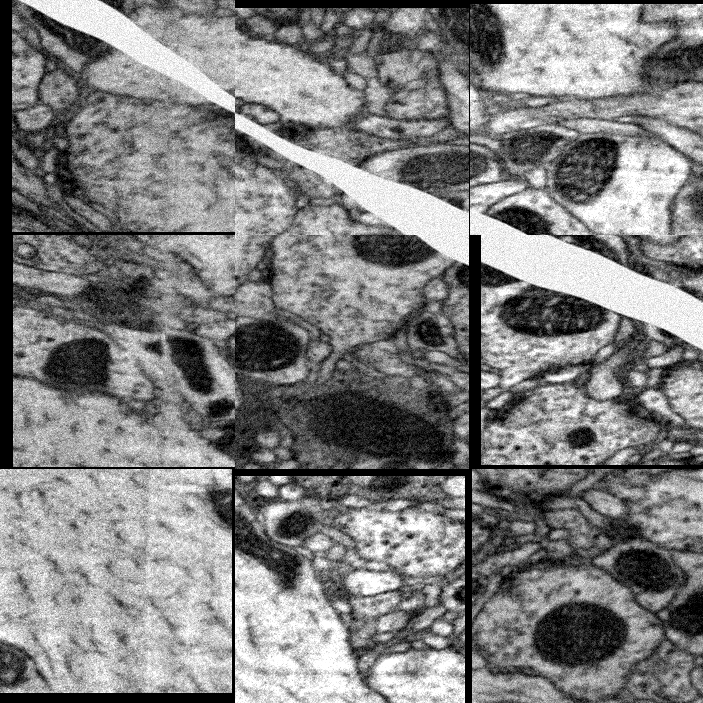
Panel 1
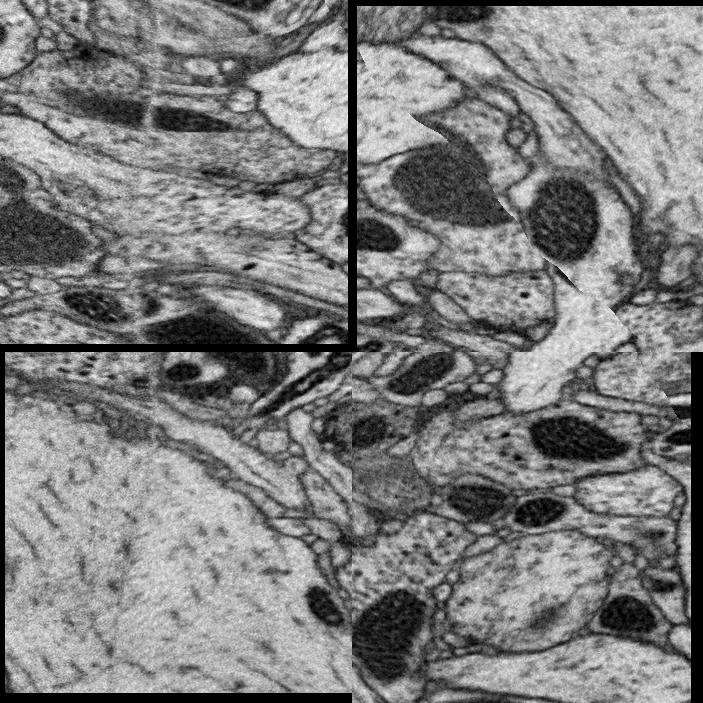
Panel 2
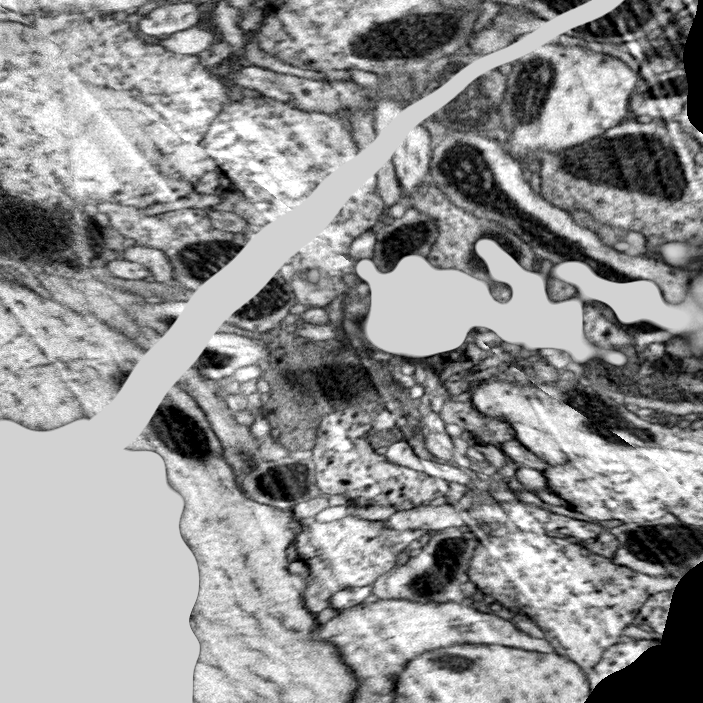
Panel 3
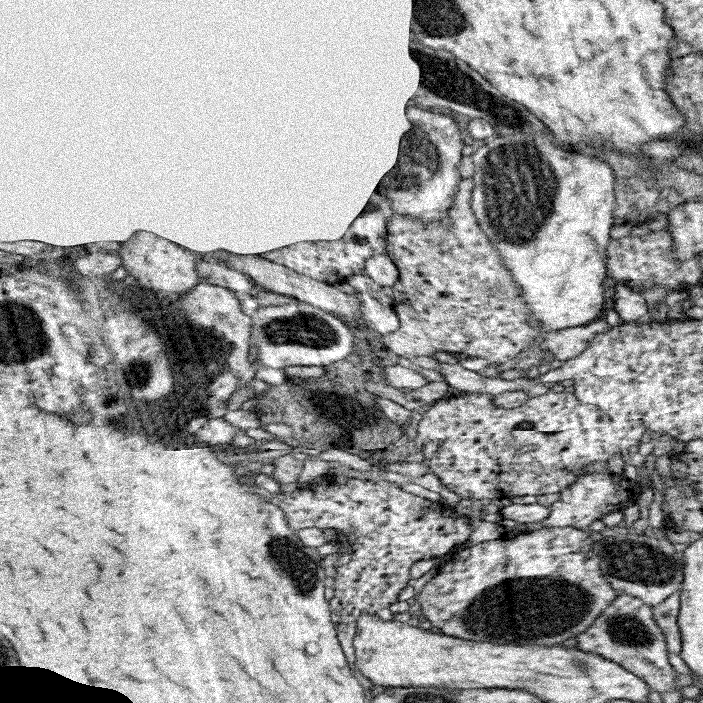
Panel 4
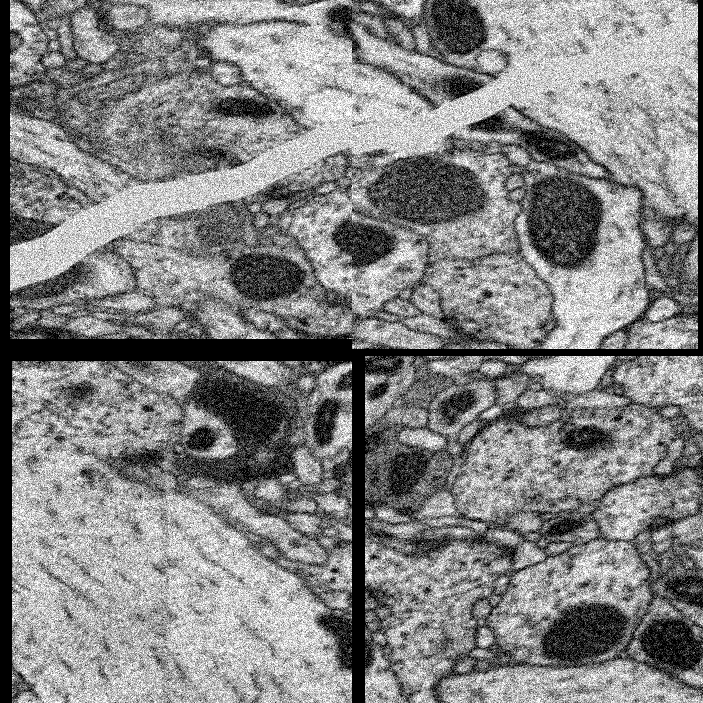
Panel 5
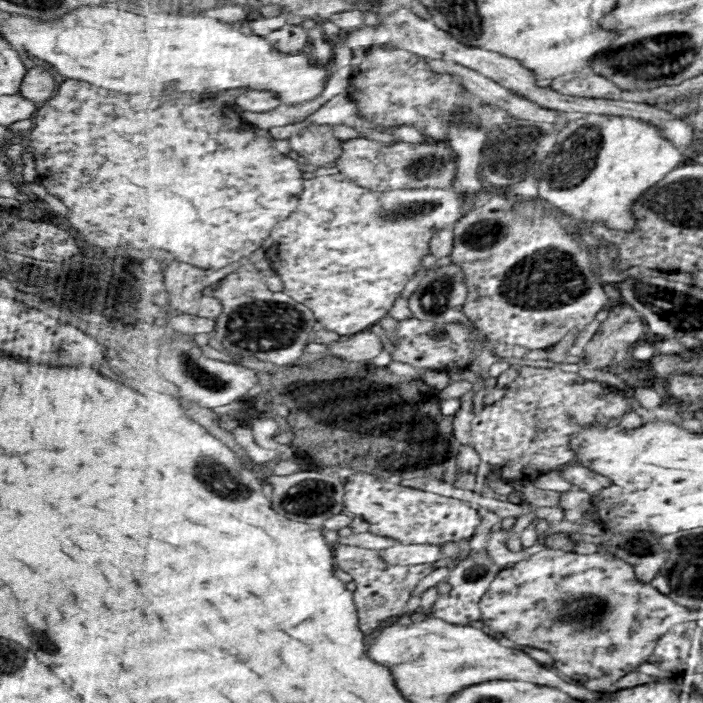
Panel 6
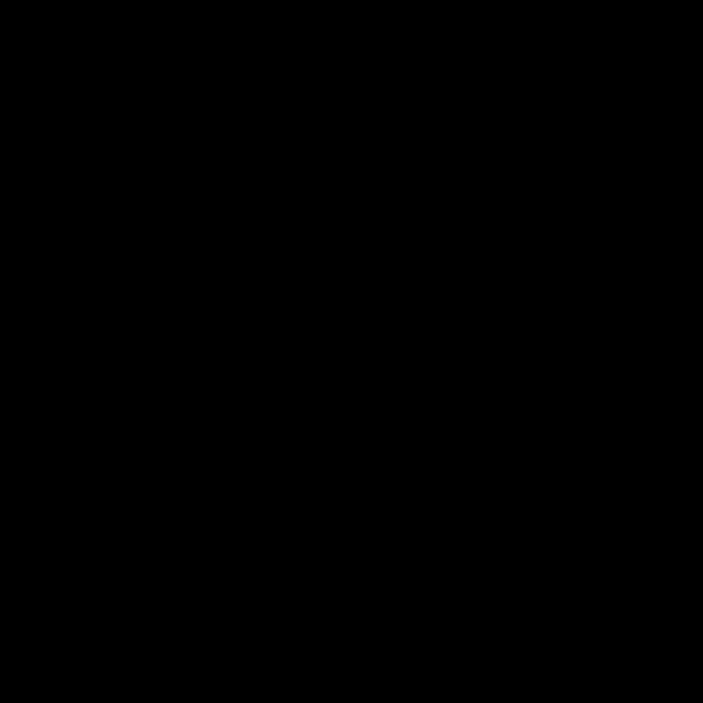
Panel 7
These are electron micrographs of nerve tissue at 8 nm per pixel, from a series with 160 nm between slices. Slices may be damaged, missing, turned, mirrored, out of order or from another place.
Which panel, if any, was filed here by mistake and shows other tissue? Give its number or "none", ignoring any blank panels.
none

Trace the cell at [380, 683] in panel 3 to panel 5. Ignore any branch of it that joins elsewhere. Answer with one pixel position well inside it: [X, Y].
[641, 698]

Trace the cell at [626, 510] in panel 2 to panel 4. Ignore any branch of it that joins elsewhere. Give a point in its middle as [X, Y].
[593, 496]

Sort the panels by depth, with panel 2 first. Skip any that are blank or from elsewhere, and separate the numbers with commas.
2, 5, 4, 1, 6, 3

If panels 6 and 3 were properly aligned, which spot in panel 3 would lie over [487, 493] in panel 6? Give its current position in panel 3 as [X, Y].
[447, 463]

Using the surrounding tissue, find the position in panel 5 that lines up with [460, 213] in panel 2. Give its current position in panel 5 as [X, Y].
[442, 219]

